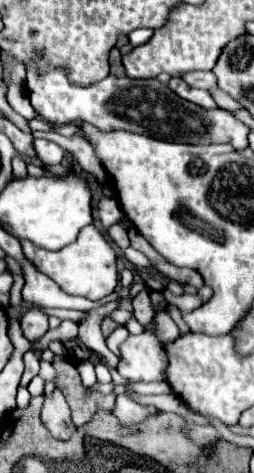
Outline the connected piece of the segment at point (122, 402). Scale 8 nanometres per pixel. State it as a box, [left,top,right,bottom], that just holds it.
[113,395,147,425]

